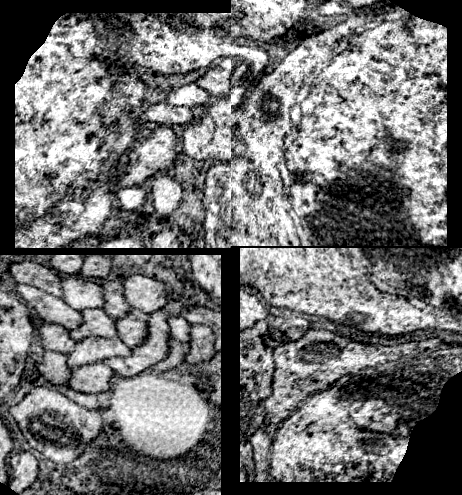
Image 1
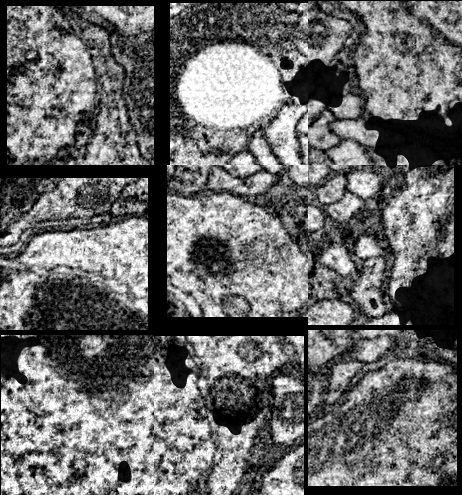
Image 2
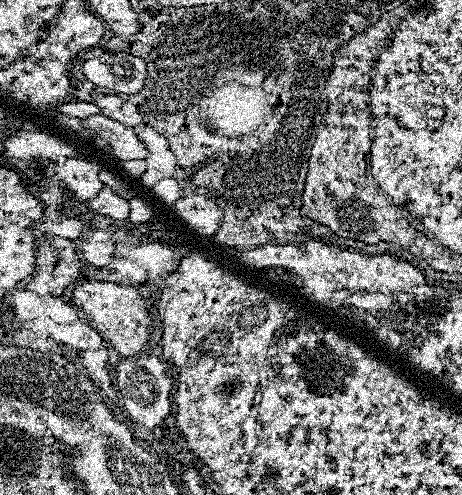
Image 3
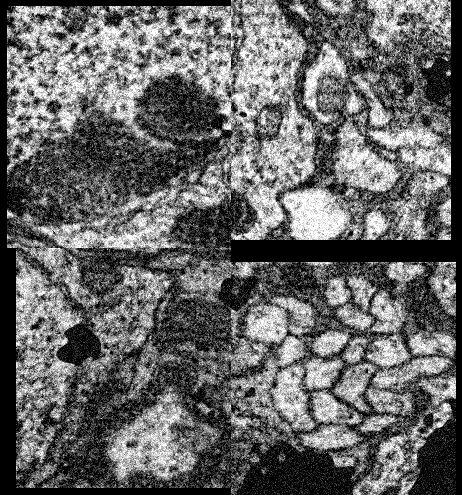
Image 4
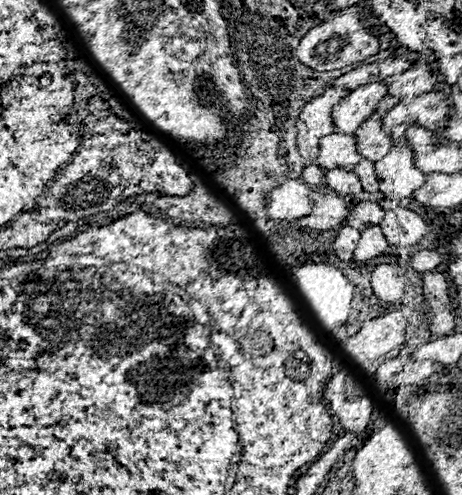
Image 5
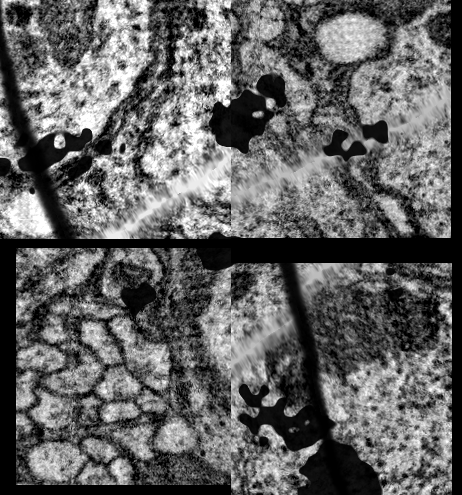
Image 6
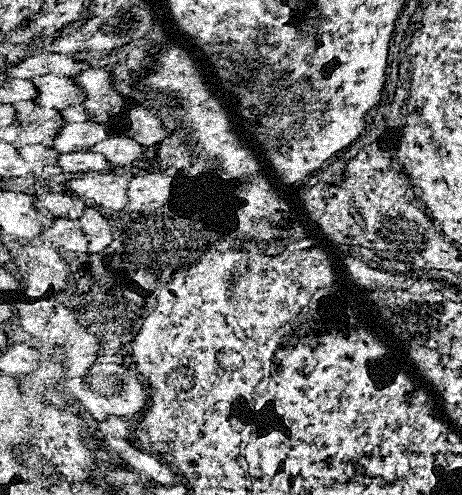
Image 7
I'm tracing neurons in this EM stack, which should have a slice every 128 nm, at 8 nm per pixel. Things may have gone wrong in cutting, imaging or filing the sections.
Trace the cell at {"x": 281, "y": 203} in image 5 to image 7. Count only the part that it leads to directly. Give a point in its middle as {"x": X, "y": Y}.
{"x": 148, "y": 193}

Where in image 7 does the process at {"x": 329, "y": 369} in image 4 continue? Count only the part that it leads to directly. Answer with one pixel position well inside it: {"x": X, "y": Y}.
{"x": 76, "y": 138}

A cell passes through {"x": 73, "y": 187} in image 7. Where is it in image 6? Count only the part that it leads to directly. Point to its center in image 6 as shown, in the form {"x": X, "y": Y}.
{"x": 136, "y": 438}

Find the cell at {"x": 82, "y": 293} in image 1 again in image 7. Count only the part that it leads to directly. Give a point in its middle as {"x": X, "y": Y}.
{"x": 7, "y": 162}

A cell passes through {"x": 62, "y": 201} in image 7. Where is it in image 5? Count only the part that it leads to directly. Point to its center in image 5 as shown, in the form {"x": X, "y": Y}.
{"x": 364, "y": 214}

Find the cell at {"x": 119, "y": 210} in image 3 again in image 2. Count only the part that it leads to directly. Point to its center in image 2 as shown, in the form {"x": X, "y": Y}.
{"x": 342, "y": 211}

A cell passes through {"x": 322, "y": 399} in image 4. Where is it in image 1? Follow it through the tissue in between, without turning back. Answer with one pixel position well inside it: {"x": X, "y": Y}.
{"x": 89, "y": 350}

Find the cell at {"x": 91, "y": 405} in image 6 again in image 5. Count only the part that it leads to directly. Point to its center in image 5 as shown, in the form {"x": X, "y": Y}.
{"x": 365, "y": 172}

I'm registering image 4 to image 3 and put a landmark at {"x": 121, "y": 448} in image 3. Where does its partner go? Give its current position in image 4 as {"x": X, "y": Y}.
{"x": 344, "y": 29}

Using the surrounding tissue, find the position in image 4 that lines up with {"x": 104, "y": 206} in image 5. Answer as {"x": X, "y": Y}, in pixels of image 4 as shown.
{"x": 104, "y": 259}

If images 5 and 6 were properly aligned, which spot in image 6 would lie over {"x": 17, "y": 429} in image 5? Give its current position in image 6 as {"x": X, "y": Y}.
{"x": 443, "y": 454}

